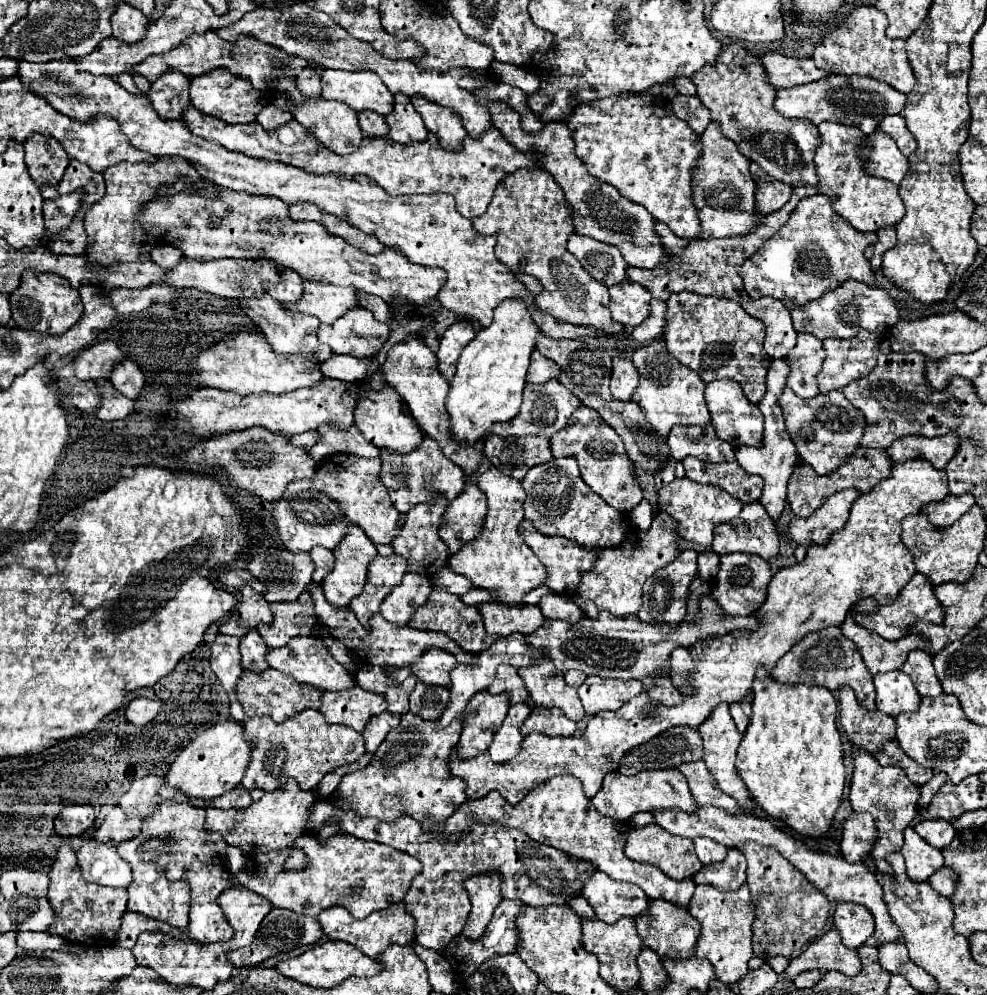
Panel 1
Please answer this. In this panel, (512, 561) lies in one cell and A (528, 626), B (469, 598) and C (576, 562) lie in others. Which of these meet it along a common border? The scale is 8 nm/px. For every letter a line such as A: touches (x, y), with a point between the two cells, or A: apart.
A: touches (508, 604)
B: touches (483, 587)
C: touches (533, 552)

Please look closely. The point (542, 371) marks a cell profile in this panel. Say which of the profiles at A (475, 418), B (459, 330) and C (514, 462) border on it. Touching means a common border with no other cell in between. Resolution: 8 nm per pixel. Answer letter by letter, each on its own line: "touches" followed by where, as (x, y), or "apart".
A: touches (528, 366)
B: apart
C: apart

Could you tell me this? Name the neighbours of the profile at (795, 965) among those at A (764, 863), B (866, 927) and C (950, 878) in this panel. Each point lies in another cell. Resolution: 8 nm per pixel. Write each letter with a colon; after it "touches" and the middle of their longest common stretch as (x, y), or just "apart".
A: touches (808, 944)
B: touches (841, 940)
C: apart

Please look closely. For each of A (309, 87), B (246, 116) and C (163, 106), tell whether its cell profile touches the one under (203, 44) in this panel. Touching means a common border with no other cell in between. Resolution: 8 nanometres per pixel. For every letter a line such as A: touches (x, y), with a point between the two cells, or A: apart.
A: touches (306, 66)
B: touches (234, 74)
C: touches (174, 69)

